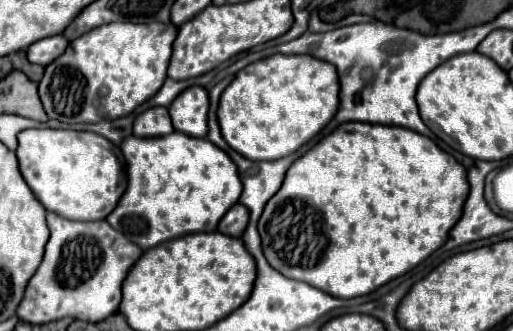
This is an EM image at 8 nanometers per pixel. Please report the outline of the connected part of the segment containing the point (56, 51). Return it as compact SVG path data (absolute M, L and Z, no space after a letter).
M61 34L59 36L49 36L49 38L39 40L39 42L35 42L35 44L29 46L27 58L33 64L47 66L49 62L53 62L55 58L59 58L65 52L67 44L69 44L69 40L65 36L61 36Z

